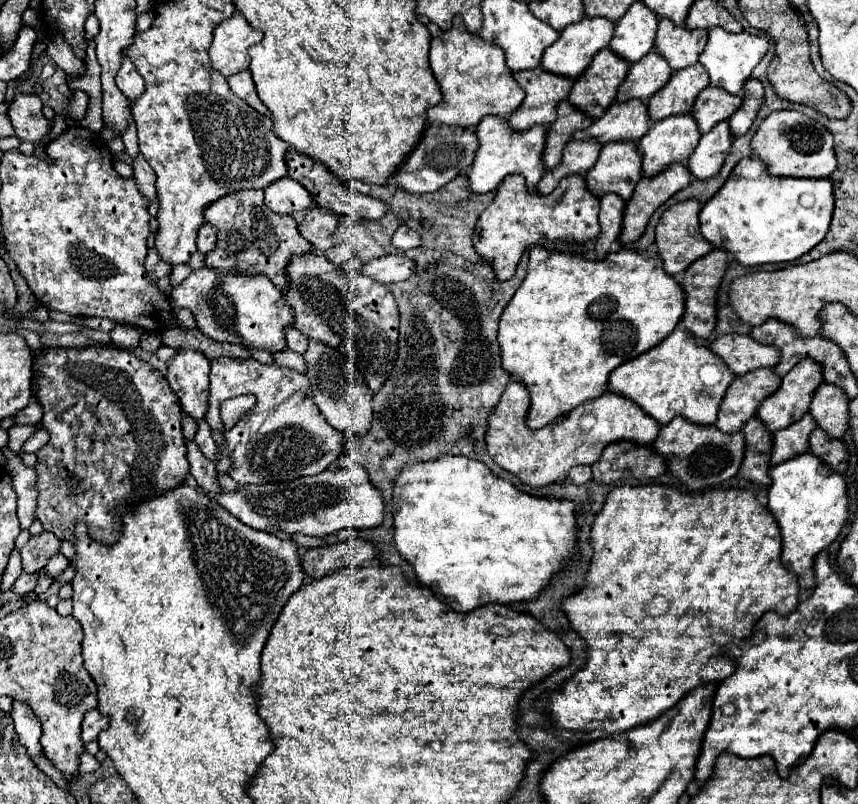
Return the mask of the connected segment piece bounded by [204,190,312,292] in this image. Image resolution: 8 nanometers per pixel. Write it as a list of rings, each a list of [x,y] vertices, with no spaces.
[[[242,190],[222,196],[222,200],[216,200],[206,208],[204,220],[218,232],[216,248],[204,260],[206,266],[216,268],[218,272],[236,270],[242,274],[264,274],[284,292],[288,288],[284,268],[292,254],[306,254],[312,250],[310,242],[300,236],[298,224],[290,214],[278,214],[266,208],[262,190]]]

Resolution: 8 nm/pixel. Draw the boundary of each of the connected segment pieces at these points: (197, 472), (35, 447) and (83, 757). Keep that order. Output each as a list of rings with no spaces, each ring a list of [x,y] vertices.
[[[184,440],[184,444],[186,444],[186,458],[190,462],[190,474],[194,476],[196,484],[206,488],[206,492],[214,498],[220,492],[218,490],[220,484],[216,480],[216,464],[200,452],[194,440]]]
[[[42,424],[36,426],[36,432],[26,440],[26,444],[22,446],[22,454],[24,452],[38,452],[44,444],[48,442],[48,432],[42,428]]]
[[[82,752],[82,754],[78,756],[78,772],[80,772],[80,774],[94,772],[94,770],[98,770],[98,768],[100,768],[98,760],[96,760],[94,756],[90,756],[88,752]]]

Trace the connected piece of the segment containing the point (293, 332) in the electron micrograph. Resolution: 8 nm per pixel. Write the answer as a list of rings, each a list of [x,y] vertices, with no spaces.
[[[290,326],[290,328],[286,328],[286,344],[288,344],[290,350],[294,350],[298,354],[304,354],[304,350],[308,346],[308,340],[306,340],[306,336],[302,336],[302,332],[298,332],[296,326]]]

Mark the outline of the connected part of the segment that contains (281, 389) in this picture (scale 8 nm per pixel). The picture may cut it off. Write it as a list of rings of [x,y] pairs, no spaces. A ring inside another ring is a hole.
[[[218,356],[212,360],[206,422],[212,430],[224,430],[228,444],[236,444],[234,450],[228,450],[232,460],[228,474],[238,484],[270,484],[320,474],[344,452],[346,436],[330,428],[322,412],[318,412],[308,376],[278,364],[260,364],[254,358]],[[240,394],[254,394],[256,406],[232,430],[224,430],[220,404]]]

